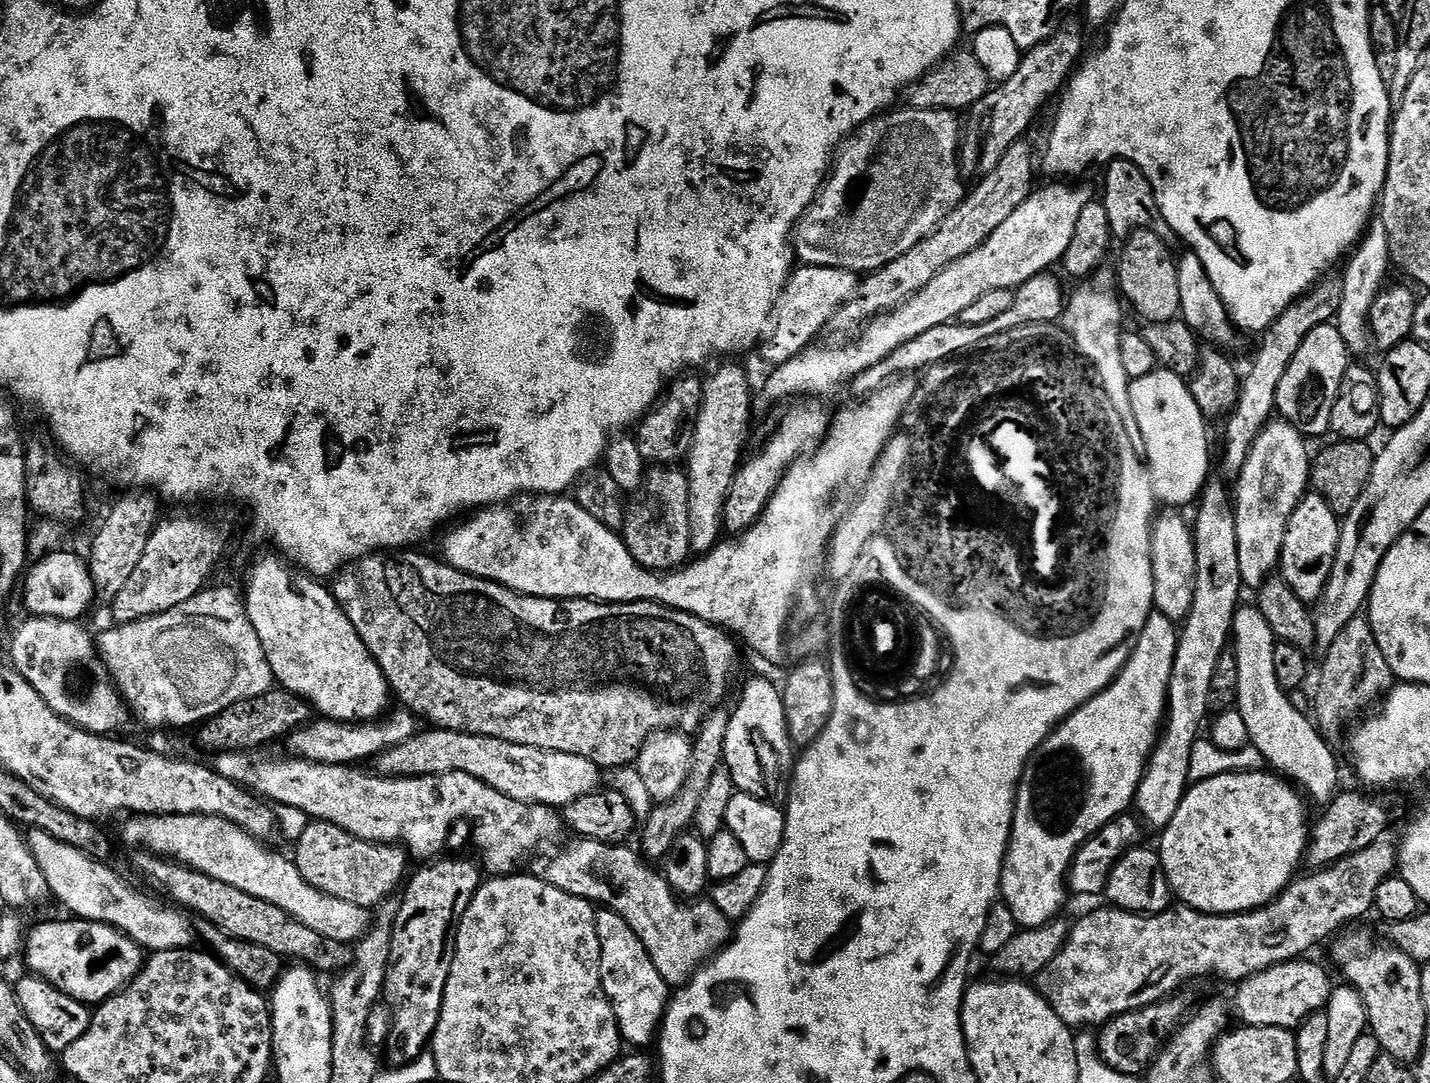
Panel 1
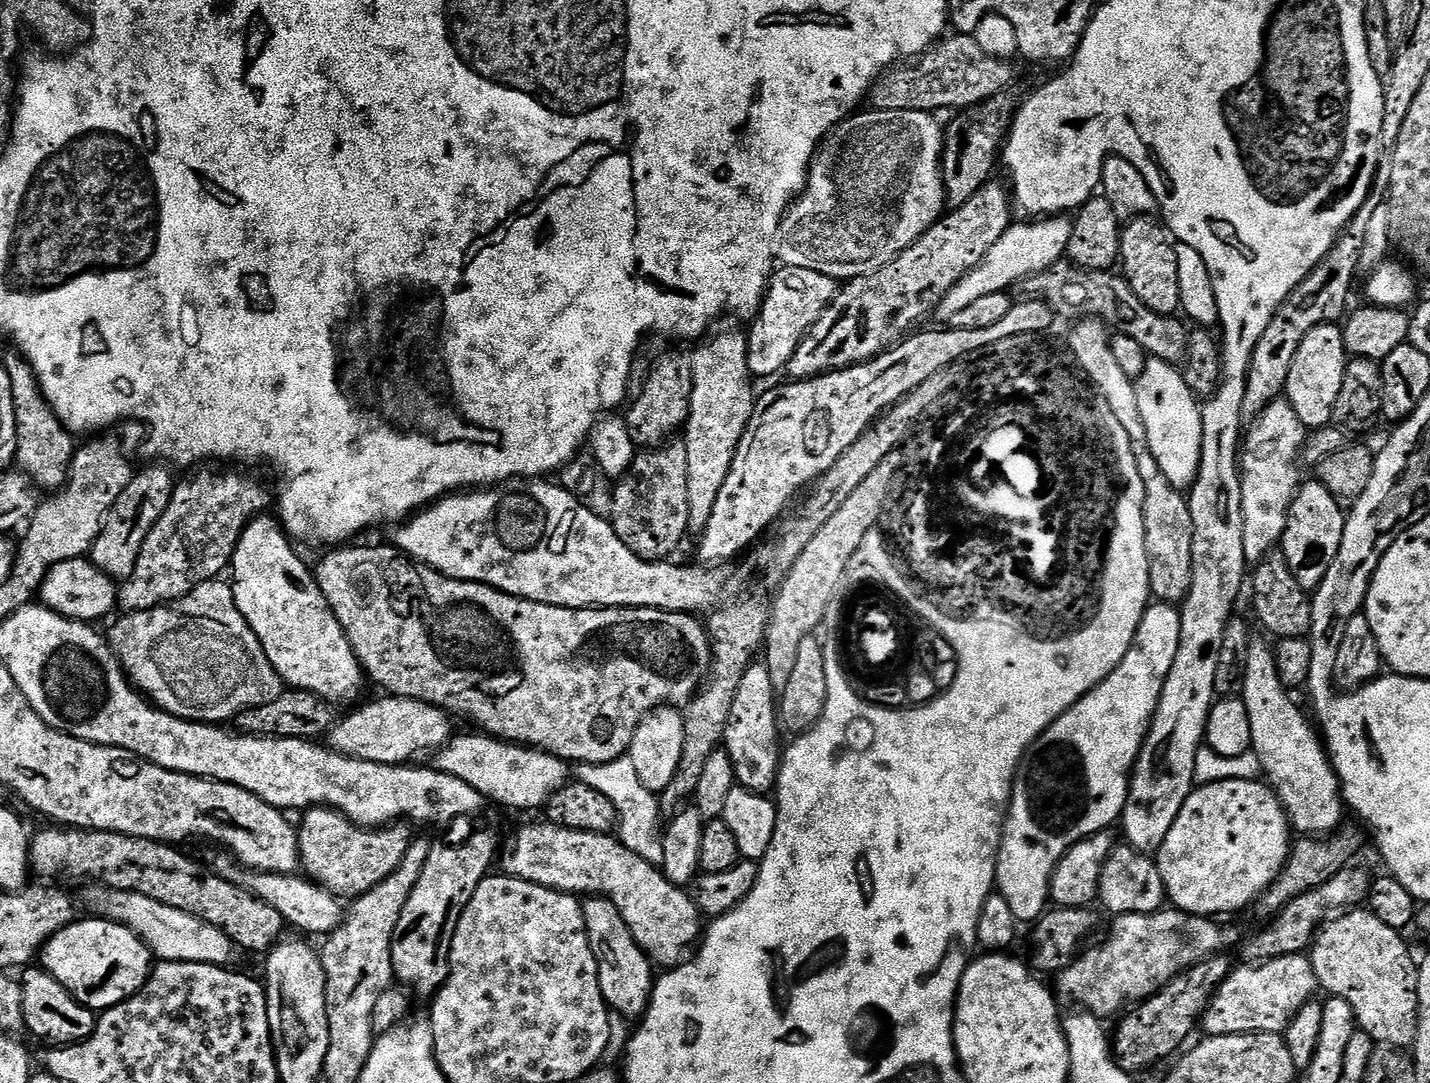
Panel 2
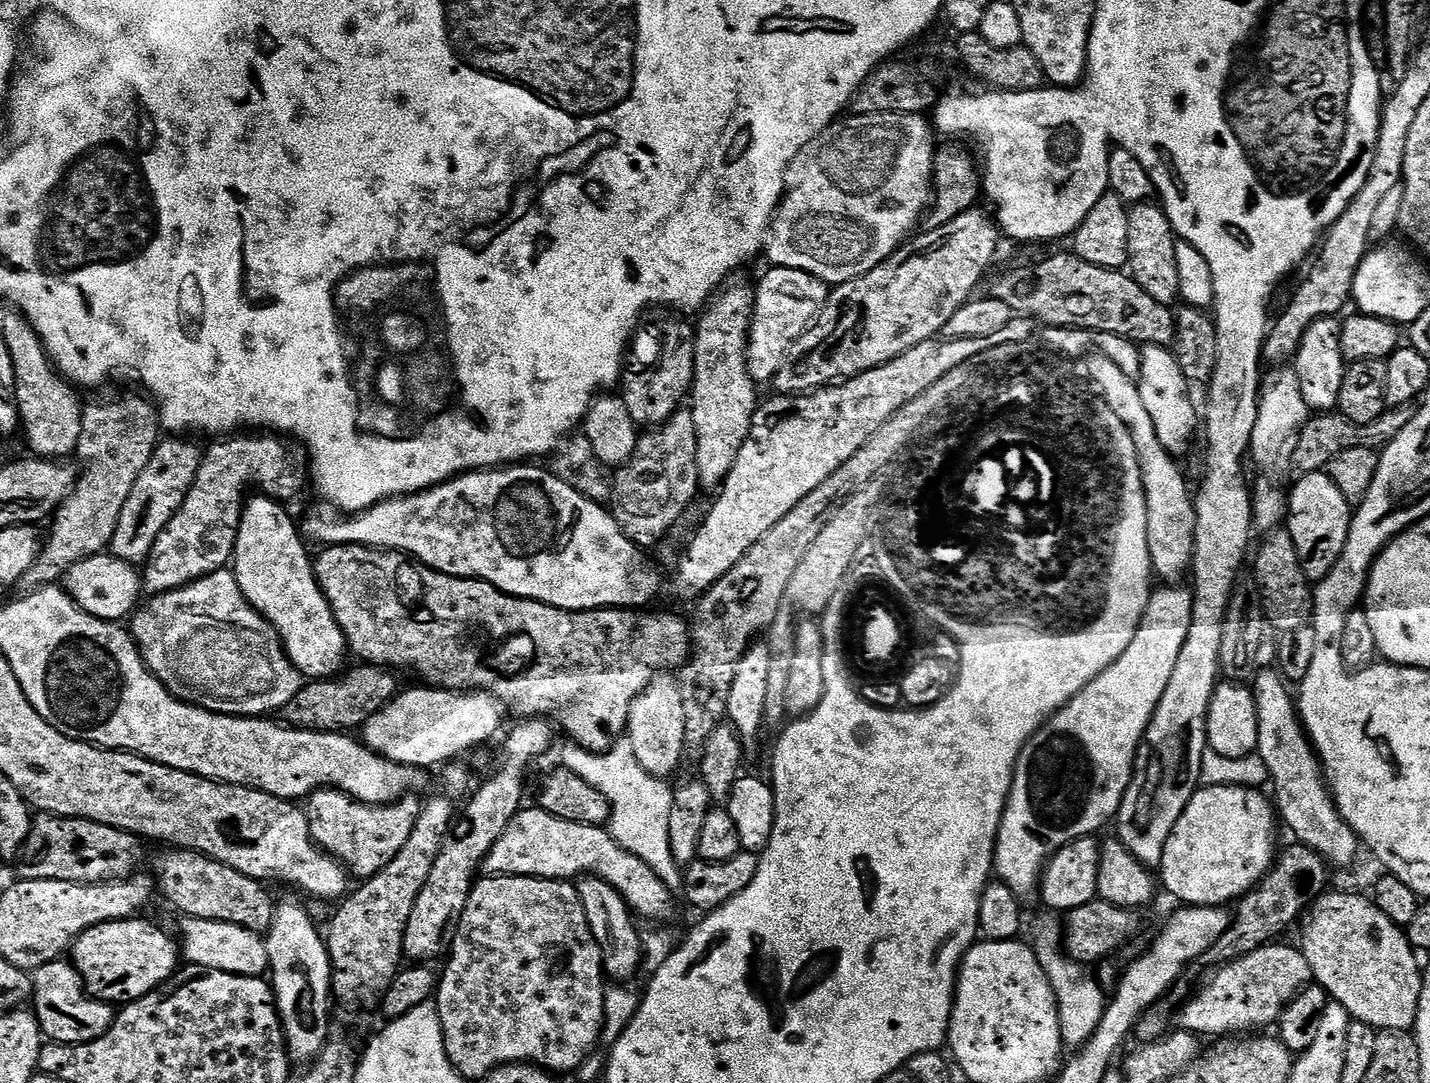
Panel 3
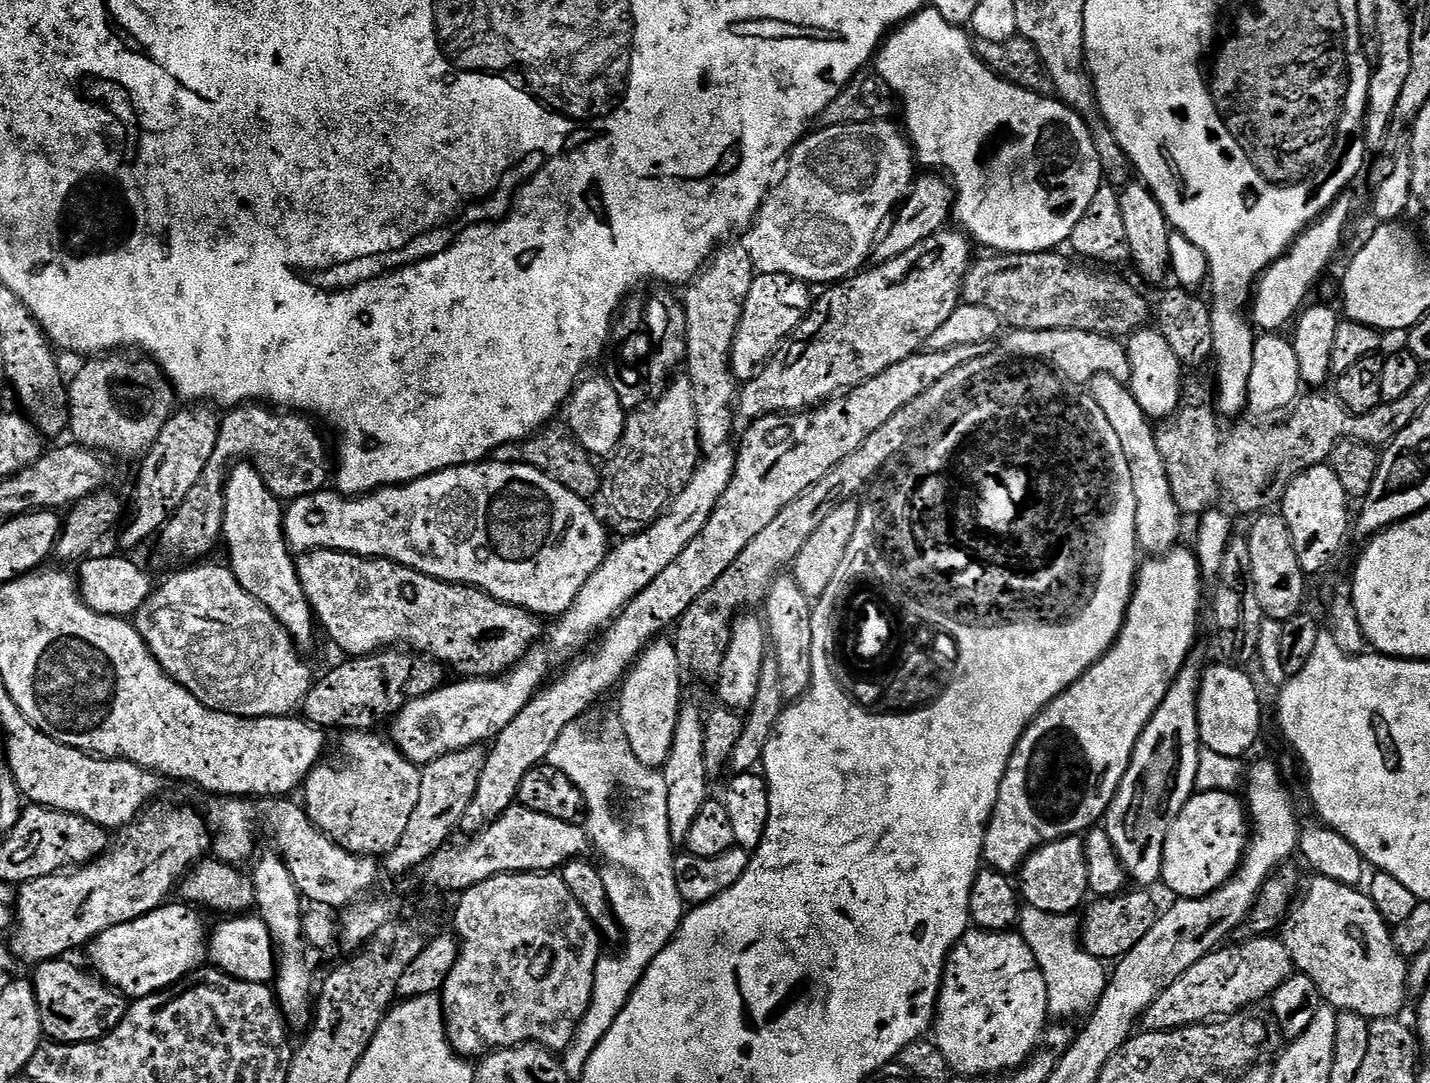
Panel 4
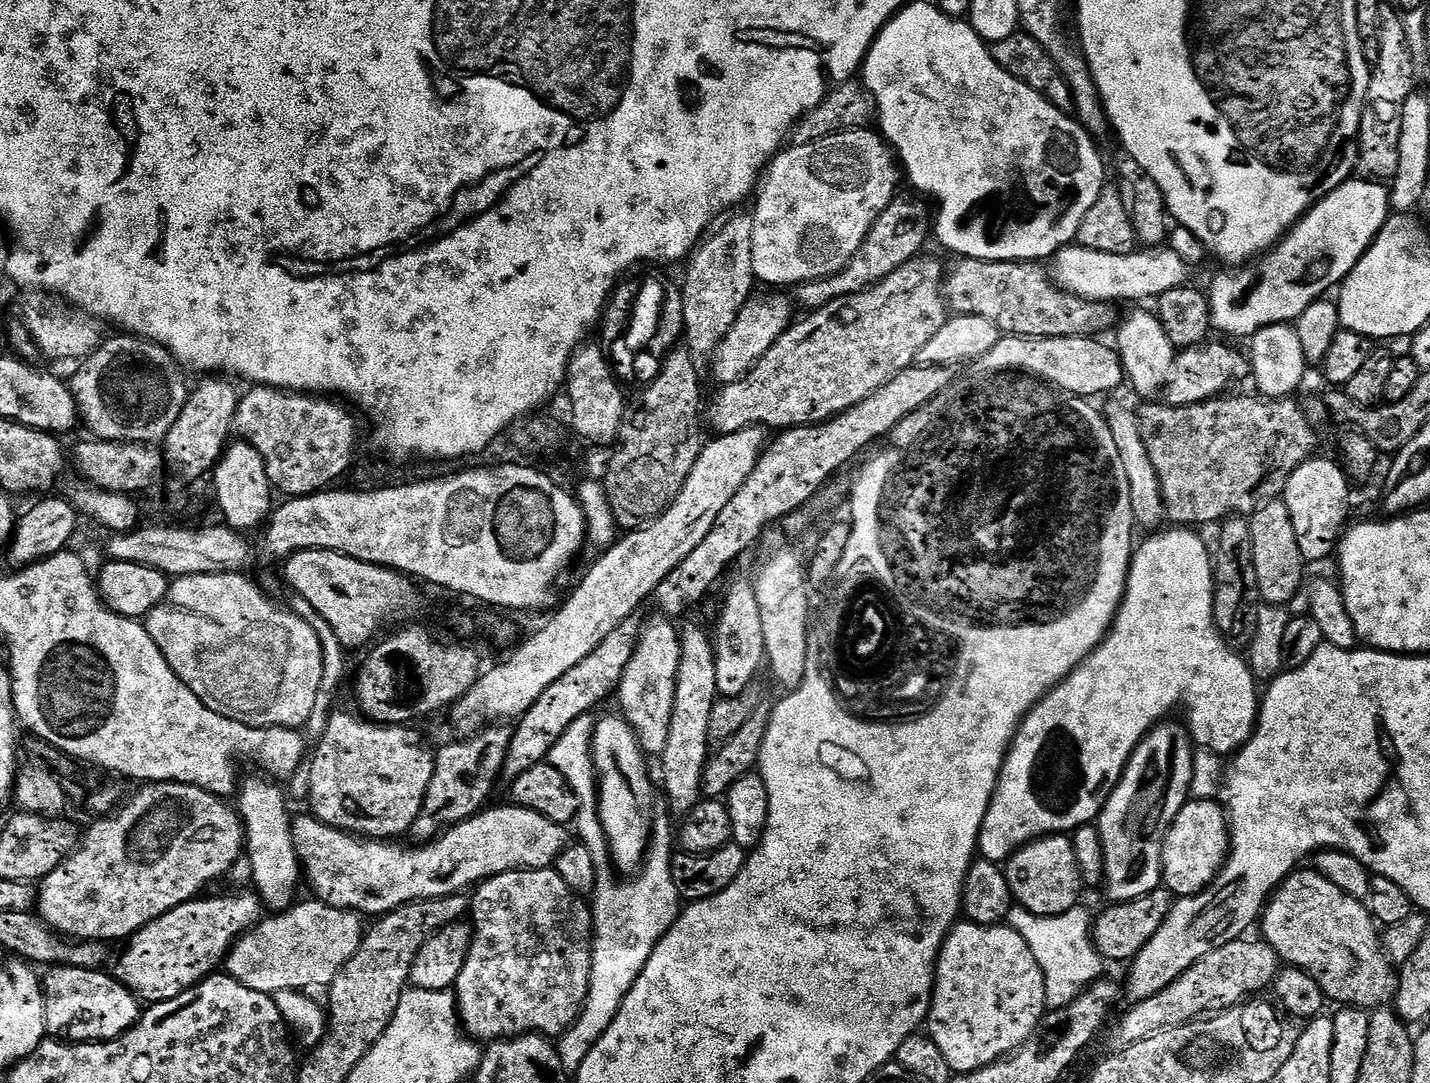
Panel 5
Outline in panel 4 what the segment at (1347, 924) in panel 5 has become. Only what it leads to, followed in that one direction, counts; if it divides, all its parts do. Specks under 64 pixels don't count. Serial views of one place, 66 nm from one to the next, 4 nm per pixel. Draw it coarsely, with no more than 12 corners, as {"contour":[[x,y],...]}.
{"contour":[[1325,876],[1282,925],[1331,1007],[1401,1015],[1409,961],[1359,887]]}

